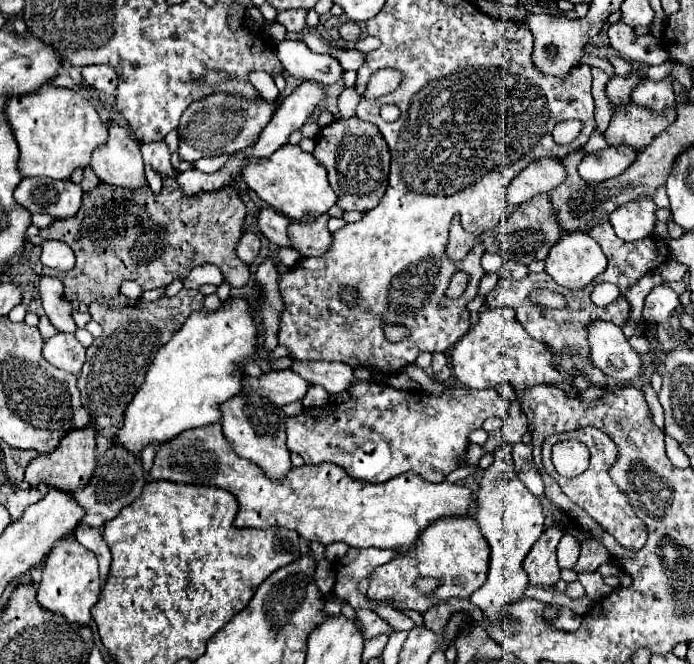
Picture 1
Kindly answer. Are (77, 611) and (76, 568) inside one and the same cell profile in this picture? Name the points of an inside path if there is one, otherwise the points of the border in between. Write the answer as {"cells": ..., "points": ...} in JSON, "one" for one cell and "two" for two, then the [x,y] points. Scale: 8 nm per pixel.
{"cells":"one","points":[[75,609]]}

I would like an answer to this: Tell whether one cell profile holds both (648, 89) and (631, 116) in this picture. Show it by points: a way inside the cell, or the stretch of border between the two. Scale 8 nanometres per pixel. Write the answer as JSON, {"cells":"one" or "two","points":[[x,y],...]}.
{"cells":"two","points":[[630,103],[635,103],[639,106],[650,108],[654,113],[661,113],[666,110],[670,110],[671,108],[675,108]]}

